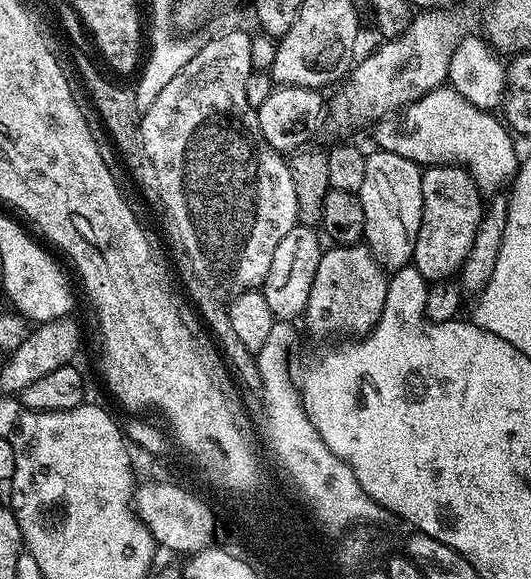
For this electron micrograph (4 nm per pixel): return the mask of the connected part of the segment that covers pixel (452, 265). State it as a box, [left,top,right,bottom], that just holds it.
[412,166,483,283]

